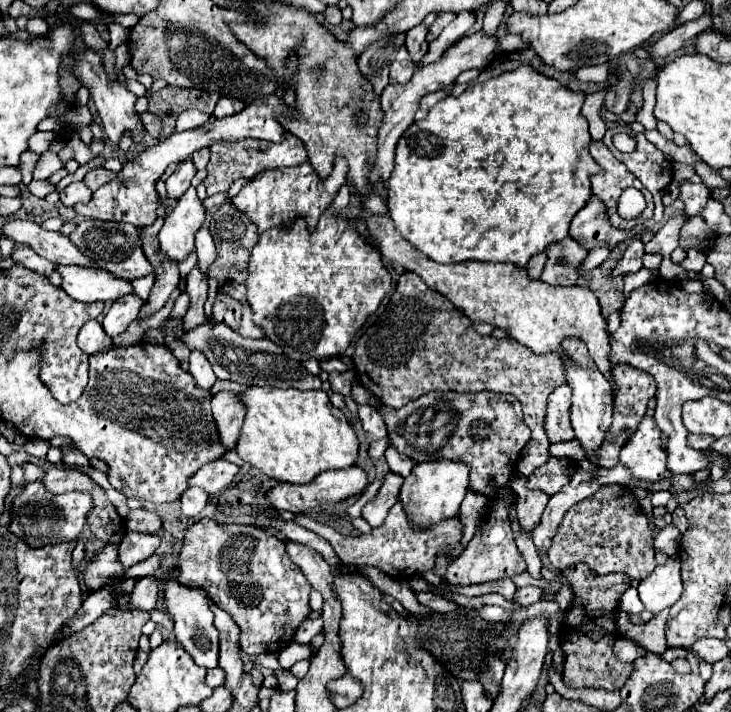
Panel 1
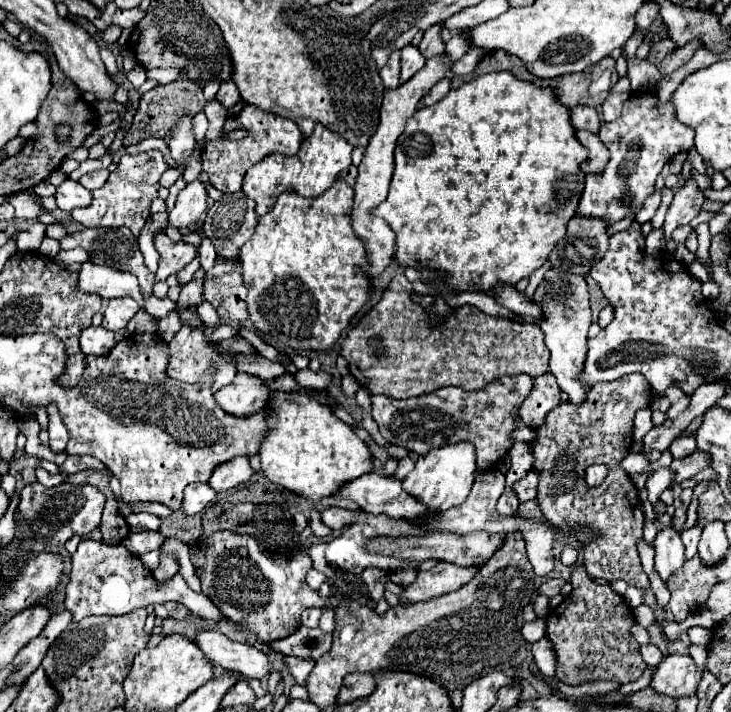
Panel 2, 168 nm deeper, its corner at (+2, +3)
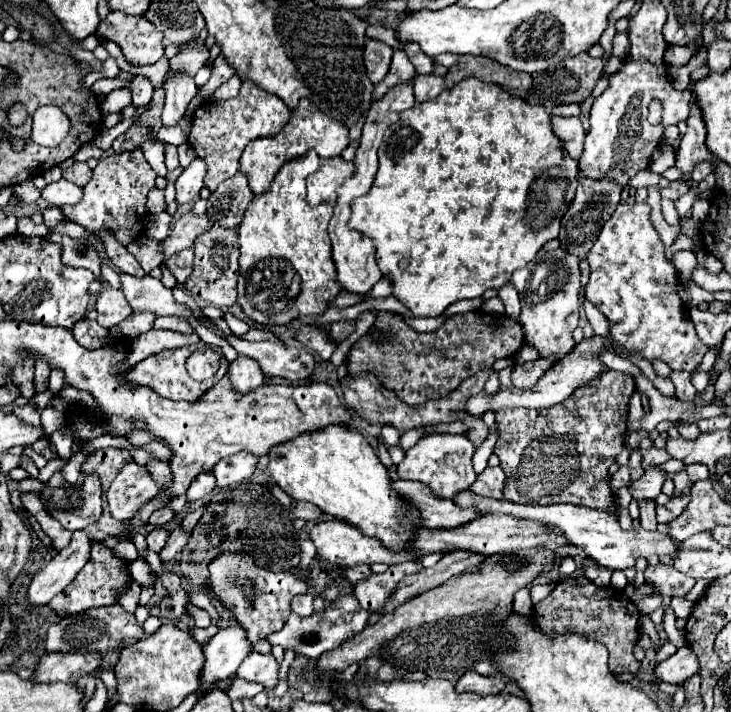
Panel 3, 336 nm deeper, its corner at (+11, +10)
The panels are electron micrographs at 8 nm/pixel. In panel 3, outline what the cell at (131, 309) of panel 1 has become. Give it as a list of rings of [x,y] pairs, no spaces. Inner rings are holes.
[[[108,288],[100,292],[96,300],[96,312],[100,326],[114,328],[132,314],[132,308],[128,308],[128,300],[124,300],[124,294],[118,288]]]

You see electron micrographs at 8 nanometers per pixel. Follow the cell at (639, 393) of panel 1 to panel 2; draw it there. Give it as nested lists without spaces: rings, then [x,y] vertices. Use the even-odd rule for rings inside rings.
[[[633,373],[633,375],[625,375],[613,383],[597,383],[589,395],[585,397],[585,403],[575,405],[575,403],[561,403],[557,405],[553,411],[549,411],[549,415],[545,417],[545,423],[541,427],[535,429],[537,437],[533,441],[529,441],[529,447],[533,451],[533,471],[537,471],[541,475],[541,481],[537,485],[537,501],[541,507],[541,513],[547,517],[547,521],[555,527],[559,527],[561,531],[567,531],[569,525],[573,523],[585,523],[591,525],[597,531],[597,537],[593,539],[591,545],[579,545],[581,551],[581,559],[585,565],[585,571],[589,573],[591,579],[609,579],[609,581],[617,581],[623,579],[627,581],[631,587],[641,587],[645,593],[645,605],[651,607],[655,621],[663,627],[665,635],[675,641],[679,637],[679,633],[683,631],[681,623],[675,621],[667,621],[665,617],[665,609],[657,603],[653,591],[649,591],[649,579],[643,573],[641,567],[641,559],[639,553],[635,549],[635,543],[643,539],[643,523],[645,517],[643,515],[635,515],[635,509],[641,505],[639,501],[639,491],[637,487],[631,483],[629,475],[619,467],[619,463],[625,459],[625,455],[629,453],[631,445],[633,445],[633,417],[639,409],[649,407],[653,399],[651,387],[649,383],[645,383],[645,377],[641,373]],[[593,463],[603,463],[607,465],[609,473],[605,477],[605,481],[597,487],[587,487],[585,483],[585,471],[589,465]]]

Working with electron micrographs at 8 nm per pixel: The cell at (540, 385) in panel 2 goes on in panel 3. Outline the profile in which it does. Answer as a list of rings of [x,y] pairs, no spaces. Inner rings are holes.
[[[538,358],[538,360],[532,360],[532,362],[524,362],[524,364],[516,364],[514,366],[514,372],[512,372],[512,382],[516,388],[532,388],[540,376],[552,368],[556,360],[544,360],[544,358]]]

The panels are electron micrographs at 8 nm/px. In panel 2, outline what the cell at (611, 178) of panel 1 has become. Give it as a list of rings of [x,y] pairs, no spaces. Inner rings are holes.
[[[575,131],[575,137],[577,141],[587,147],[589,155],[587,159],[581,163],[581,171],[583,173],[601,173],[601,169],[605,167],[607,159],[609,159],[609,151],[607,147],[601,143],[601,139],[591,133],[591,131]]]

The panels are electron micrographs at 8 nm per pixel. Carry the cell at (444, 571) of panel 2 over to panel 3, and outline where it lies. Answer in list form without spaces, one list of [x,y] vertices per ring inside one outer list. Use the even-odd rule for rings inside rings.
[[[416,560],[398,564],[398,566],[390,566],[384,574],[372,574],[364,582],[358,582],[354,588],[354,596],[358,598],[358,602],[364,610],[368,610],[368,612],[380,610],[386,606],[388,598],[394,594],[398,582],[404,576],[410,576],[416,572],[420,572],[420,562],[416,562]]]

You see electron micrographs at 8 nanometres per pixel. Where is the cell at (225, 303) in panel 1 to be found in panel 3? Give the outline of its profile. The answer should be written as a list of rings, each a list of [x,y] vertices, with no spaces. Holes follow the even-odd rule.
[[[210,228],[194,244],[194,272],[186,280],[186,290],[194,298],[202,298],[212,306],[232,306],[236,304],[236,284],[238,284],[238,248],[236,232],[226,228]]]

